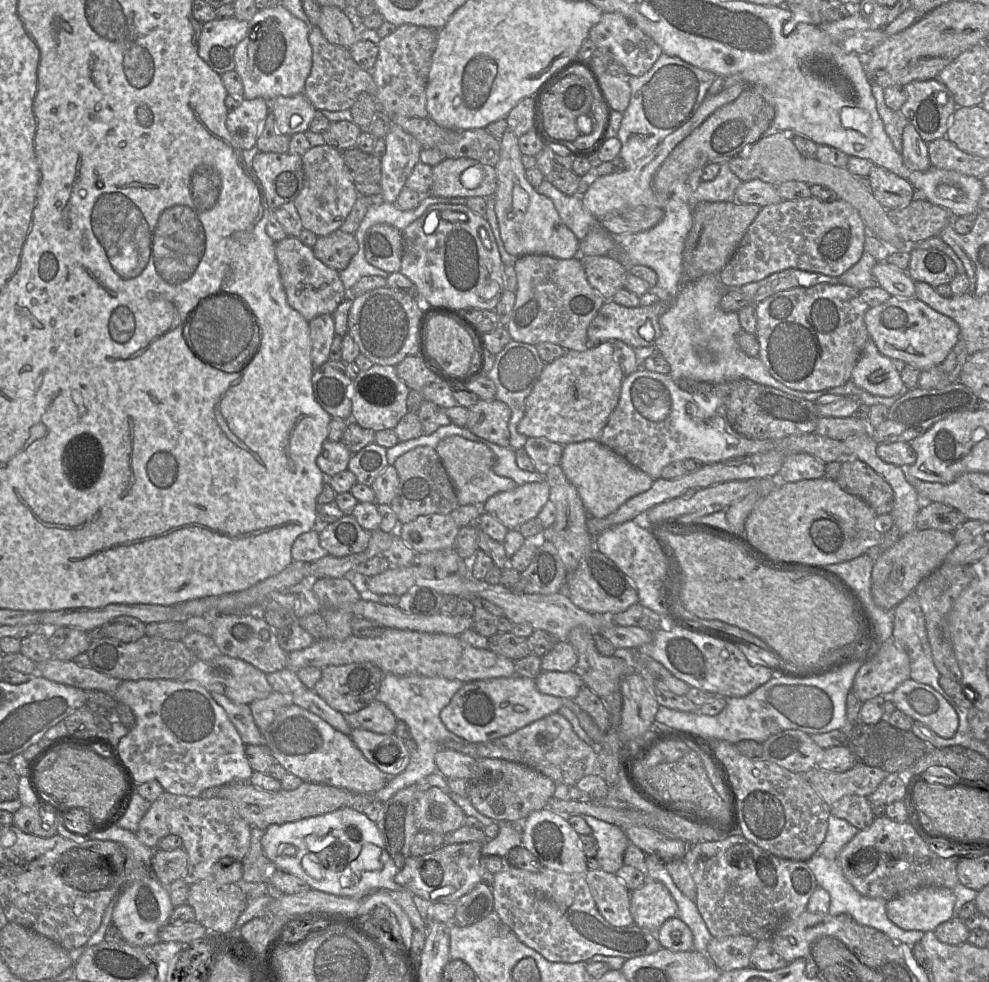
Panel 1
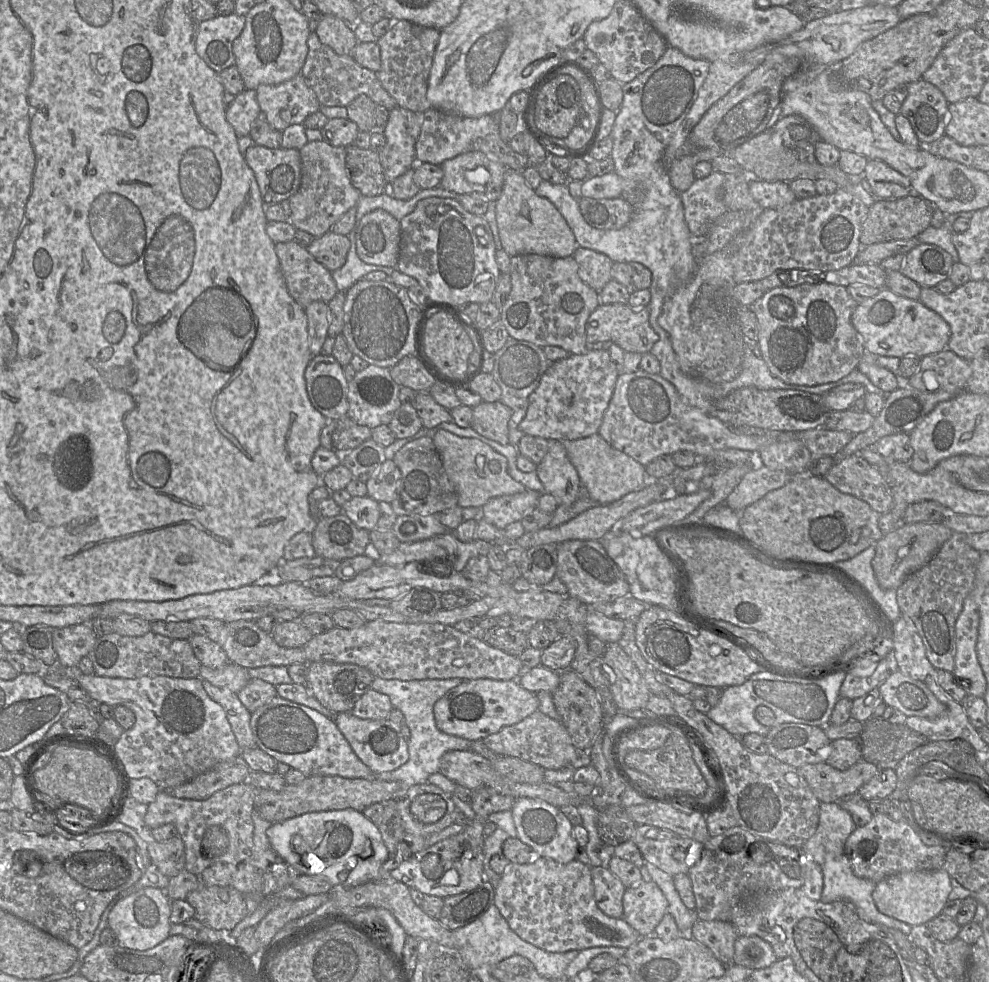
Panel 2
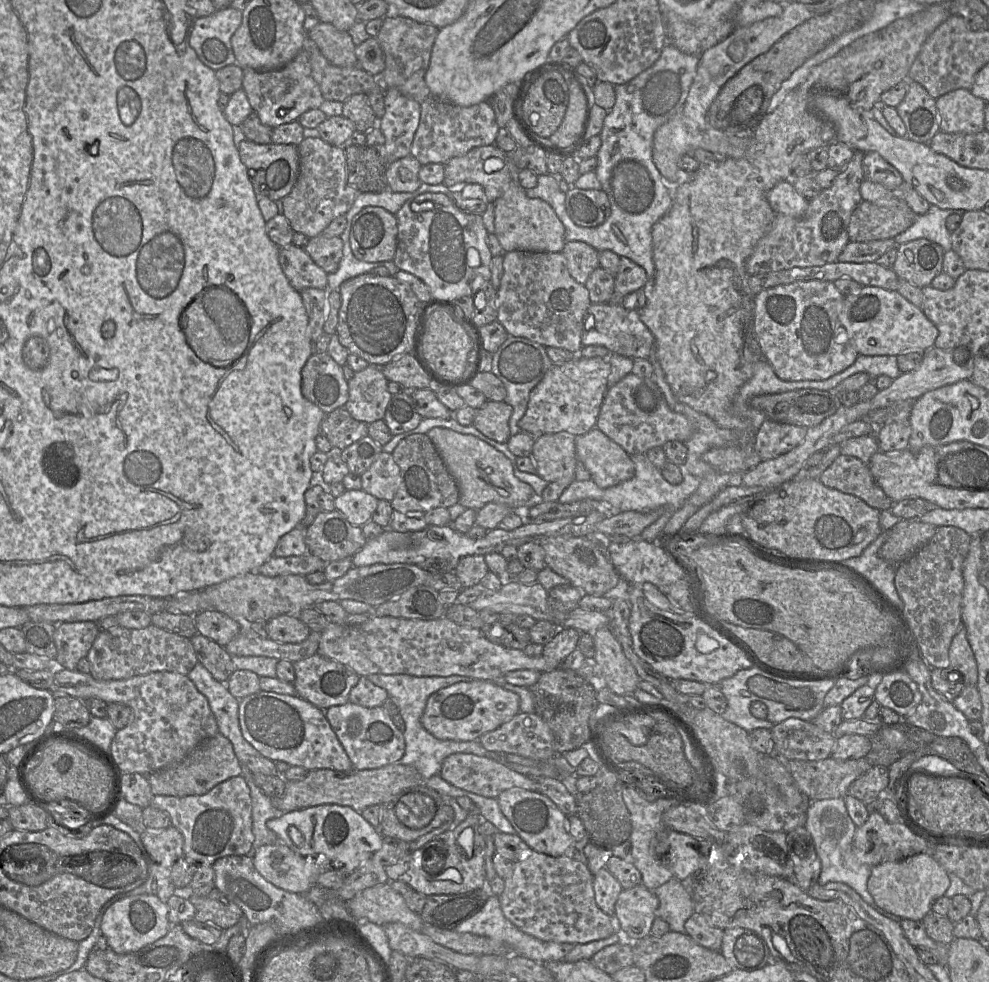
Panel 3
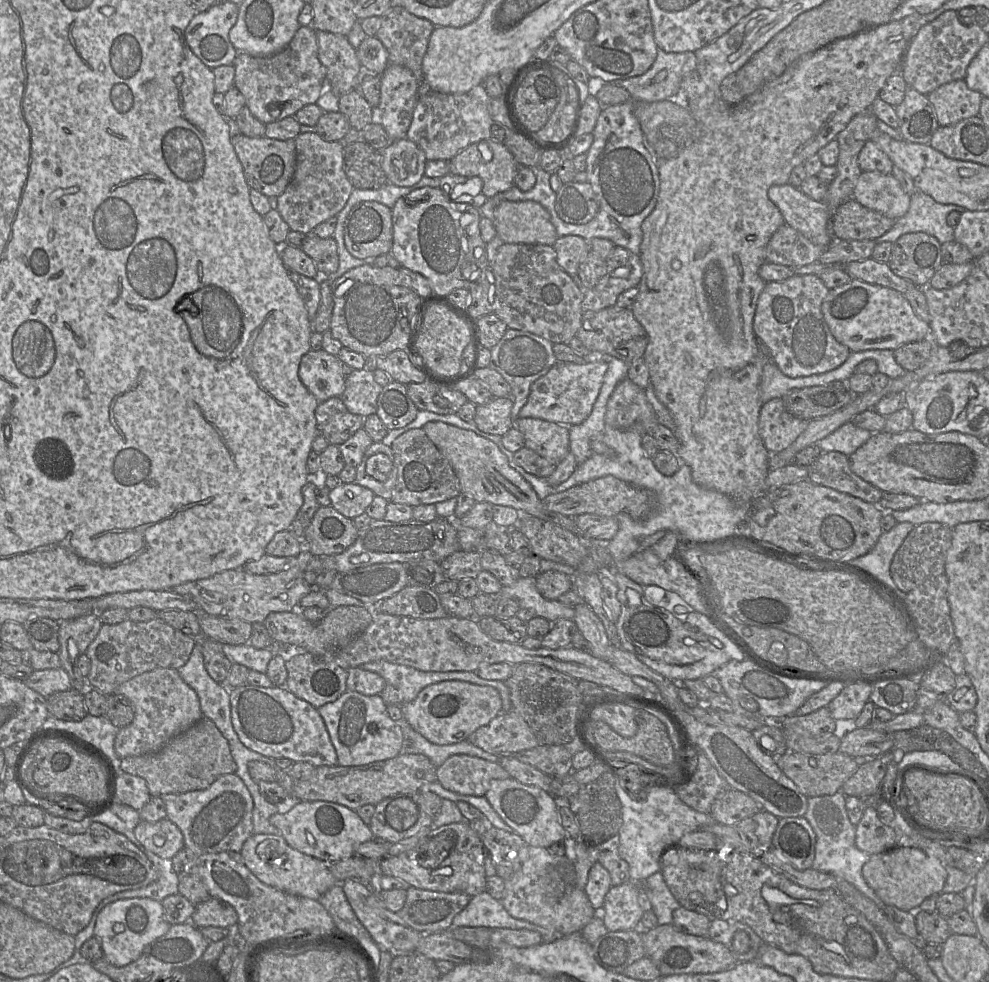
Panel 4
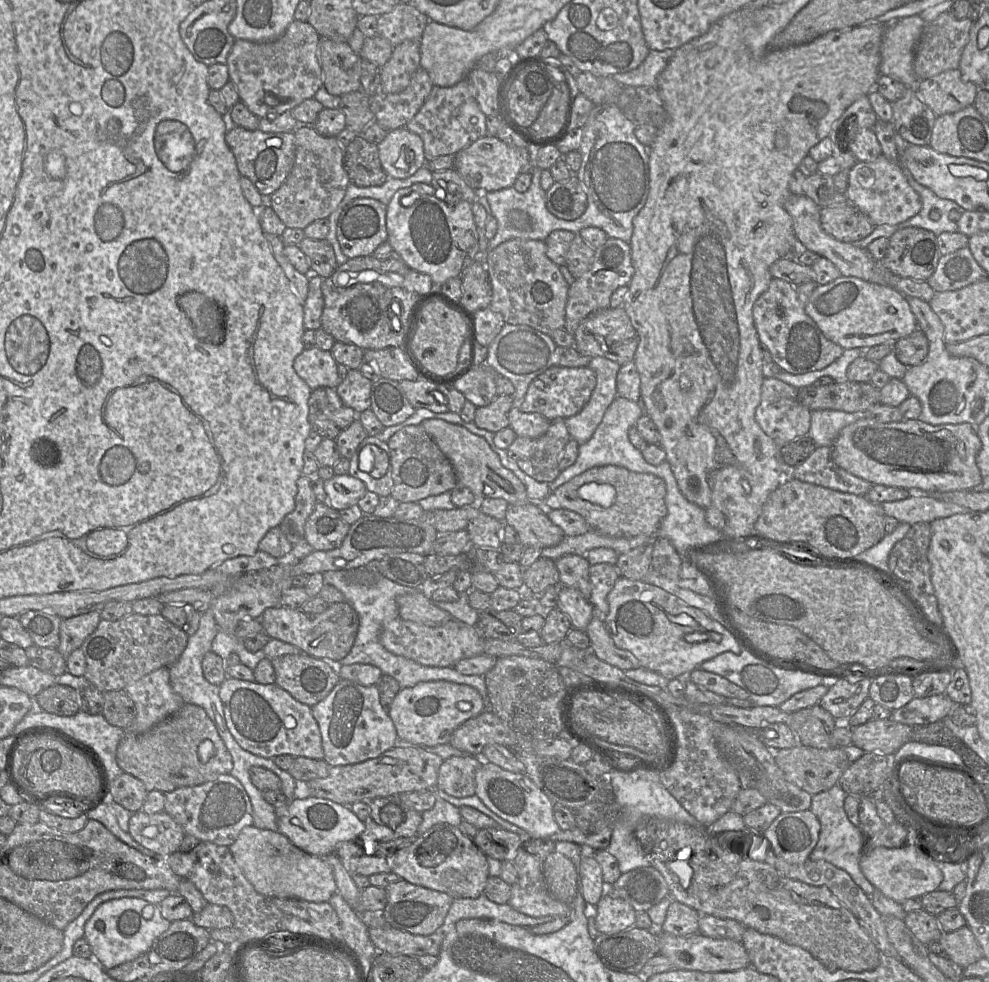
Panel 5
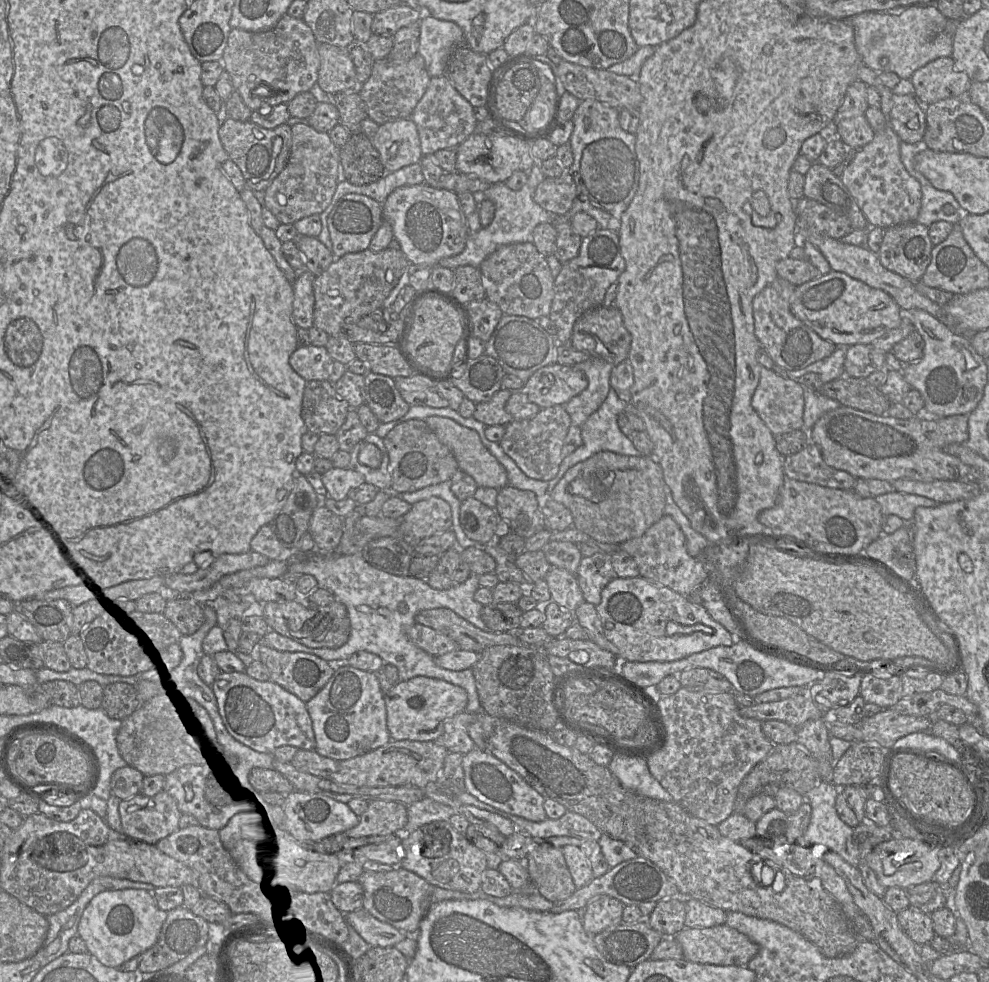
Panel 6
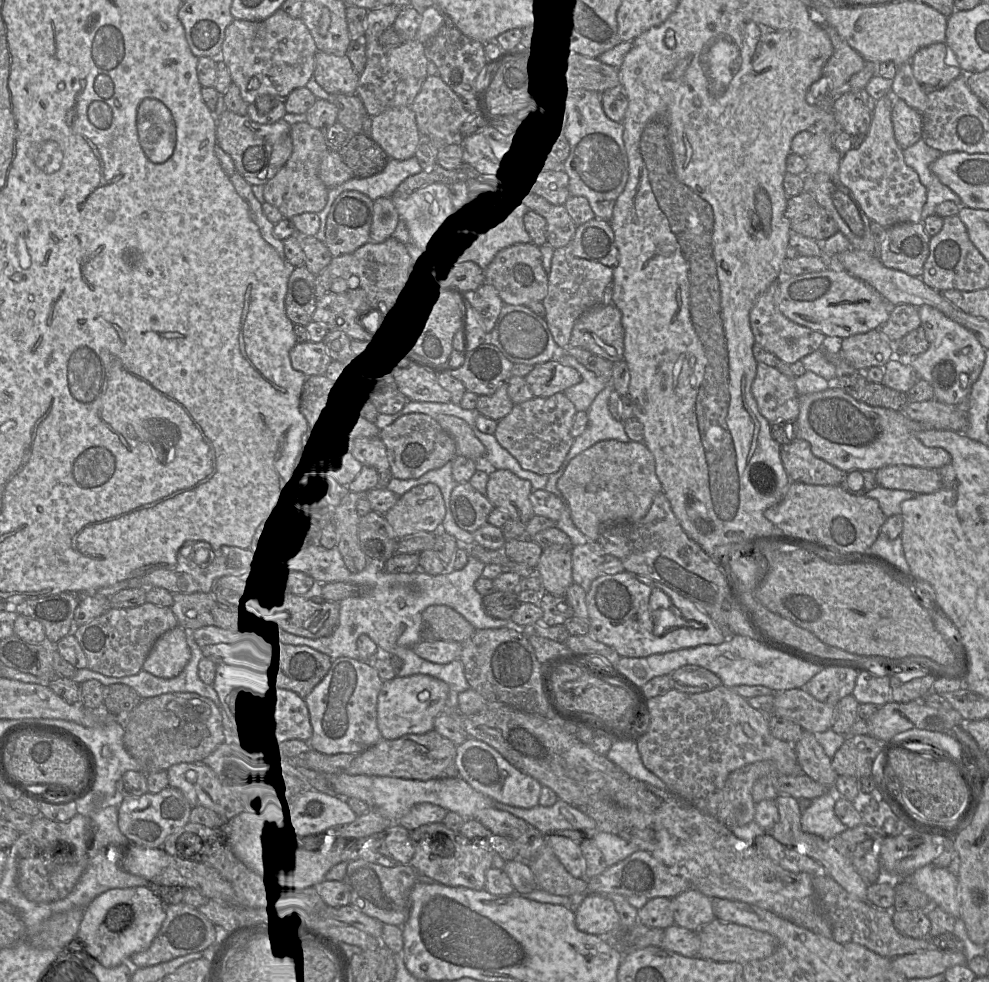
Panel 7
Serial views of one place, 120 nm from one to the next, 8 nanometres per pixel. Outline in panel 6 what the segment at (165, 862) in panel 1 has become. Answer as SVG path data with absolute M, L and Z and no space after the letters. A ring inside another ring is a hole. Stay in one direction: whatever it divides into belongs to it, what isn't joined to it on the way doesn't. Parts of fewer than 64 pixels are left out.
M165 791L153 797L139 794L122 800L119 814L122 833L150 845L178 831L182 816L176 801Z

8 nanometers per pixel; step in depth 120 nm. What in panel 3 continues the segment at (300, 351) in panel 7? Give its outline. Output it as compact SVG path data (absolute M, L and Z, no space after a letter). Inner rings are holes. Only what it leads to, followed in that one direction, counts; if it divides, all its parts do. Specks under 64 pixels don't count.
M327 352L313 353L301 372L304 397L325 414L344 407L348 400L348 381L340 366Z

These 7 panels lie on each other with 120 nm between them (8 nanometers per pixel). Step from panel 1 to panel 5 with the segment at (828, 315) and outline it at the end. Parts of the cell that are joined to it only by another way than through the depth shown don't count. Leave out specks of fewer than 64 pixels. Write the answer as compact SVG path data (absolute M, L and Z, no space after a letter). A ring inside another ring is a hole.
M772 278L767 290L753 306L753 319L762 346L768 349L777 366L791 374L824 369L844 351L840 345L825 337L805 311L806 304L817 285L815 281L794 284Z

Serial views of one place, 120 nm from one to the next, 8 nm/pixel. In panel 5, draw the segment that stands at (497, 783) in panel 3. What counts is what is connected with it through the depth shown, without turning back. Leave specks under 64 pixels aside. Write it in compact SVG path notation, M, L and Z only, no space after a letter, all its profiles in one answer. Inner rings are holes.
M452 756L441 764L436 787L456 798L473 796L476 794L475 775L482 764L481 757Z

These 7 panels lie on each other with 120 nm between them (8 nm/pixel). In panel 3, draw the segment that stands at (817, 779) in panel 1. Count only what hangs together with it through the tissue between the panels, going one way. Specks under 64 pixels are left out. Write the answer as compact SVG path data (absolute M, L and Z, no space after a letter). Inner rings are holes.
M828 757L817 761L784 762L798 789L809 800L844 798L850 784L871 767L865 757L850 760Z

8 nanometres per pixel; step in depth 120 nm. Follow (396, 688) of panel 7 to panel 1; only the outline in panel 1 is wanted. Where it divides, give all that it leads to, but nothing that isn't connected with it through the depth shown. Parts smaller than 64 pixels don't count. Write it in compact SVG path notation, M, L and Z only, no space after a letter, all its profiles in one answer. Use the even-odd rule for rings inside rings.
M491 678L465 683L440 712L440 720L453 734L469 743L482 743L509 735L545 716L558 712L566 706L577 717L581 728L596 744L601 745L603 732L592 717L583 711L573 699L563 699L541 693L531 678Z

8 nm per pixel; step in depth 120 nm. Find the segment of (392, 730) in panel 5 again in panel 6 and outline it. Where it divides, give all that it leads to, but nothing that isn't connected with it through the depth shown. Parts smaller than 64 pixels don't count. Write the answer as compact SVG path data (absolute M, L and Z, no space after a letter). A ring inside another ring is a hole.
M348 664L334 671L325 686L308 702L317 751L336 761L375 750L390 740L387 729L384 694L376 673L357 669Z

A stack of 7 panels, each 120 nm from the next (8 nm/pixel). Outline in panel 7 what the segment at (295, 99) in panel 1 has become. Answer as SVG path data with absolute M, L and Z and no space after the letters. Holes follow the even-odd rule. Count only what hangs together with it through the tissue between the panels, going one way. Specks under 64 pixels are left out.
M278 9L260 21L234 19L226 27L220 59L228 67L232 82L239 87L242 99L252 104L260 97L287 98L294 89L305 87L314 75L317 52L313 37L301 18L292 18Z

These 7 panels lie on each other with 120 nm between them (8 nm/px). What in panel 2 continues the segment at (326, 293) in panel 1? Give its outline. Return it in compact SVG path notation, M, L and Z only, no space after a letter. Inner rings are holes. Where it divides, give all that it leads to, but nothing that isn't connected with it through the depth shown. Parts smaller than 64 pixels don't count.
M295 240L275 244L289 294L305 310L314 301L328 303L338 292L332 273Z

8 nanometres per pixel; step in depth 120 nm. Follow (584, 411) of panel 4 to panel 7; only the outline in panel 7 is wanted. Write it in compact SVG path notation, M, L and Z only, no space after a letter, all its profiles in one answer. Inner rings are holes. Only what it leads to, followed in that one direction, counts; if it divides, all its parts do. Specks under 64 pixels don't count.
M550 360L535 365L525 380L534 397L549 397L578 384L581 377L574 368Z

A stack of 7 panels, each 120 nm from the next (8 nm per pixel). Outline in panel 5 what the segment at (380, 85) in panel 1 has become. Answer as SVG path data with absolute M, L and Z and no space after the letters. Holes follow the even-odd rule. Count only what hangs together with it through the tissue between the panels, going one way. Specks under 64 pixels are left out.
M398 3L390 12L378 16L377 35L389 40L393 46L407 40L420 42L429 21L410 3ZM420 67L403 91L393 94L377 92L369 96L374 121L386 131L406 127L423 105L432 87L428 73Z

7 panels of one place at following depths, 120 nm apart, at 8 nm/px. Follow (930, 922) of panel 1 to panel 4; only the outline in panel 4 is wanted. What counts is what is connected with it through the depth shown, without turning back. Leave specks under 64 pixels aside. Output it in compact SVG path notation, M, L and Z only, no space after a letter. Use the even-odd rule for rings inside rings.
M904 846L870 855L862 874L884 904L910 912L915 912L927 897L943 893L947 880L947 871L938 858L921 849Z

